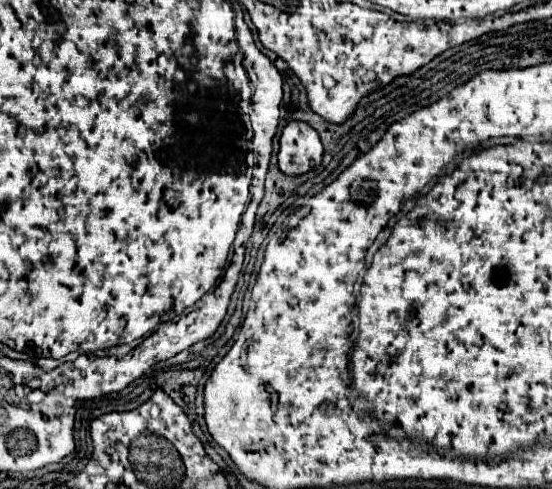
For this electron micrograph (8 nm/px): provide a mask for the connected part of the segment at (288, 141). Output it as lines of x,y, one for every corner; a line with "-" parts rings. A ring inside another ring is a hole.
292,121
280,135
278,167
284,175
296,177
308,173
322,161
322,143
318,133
302,121

